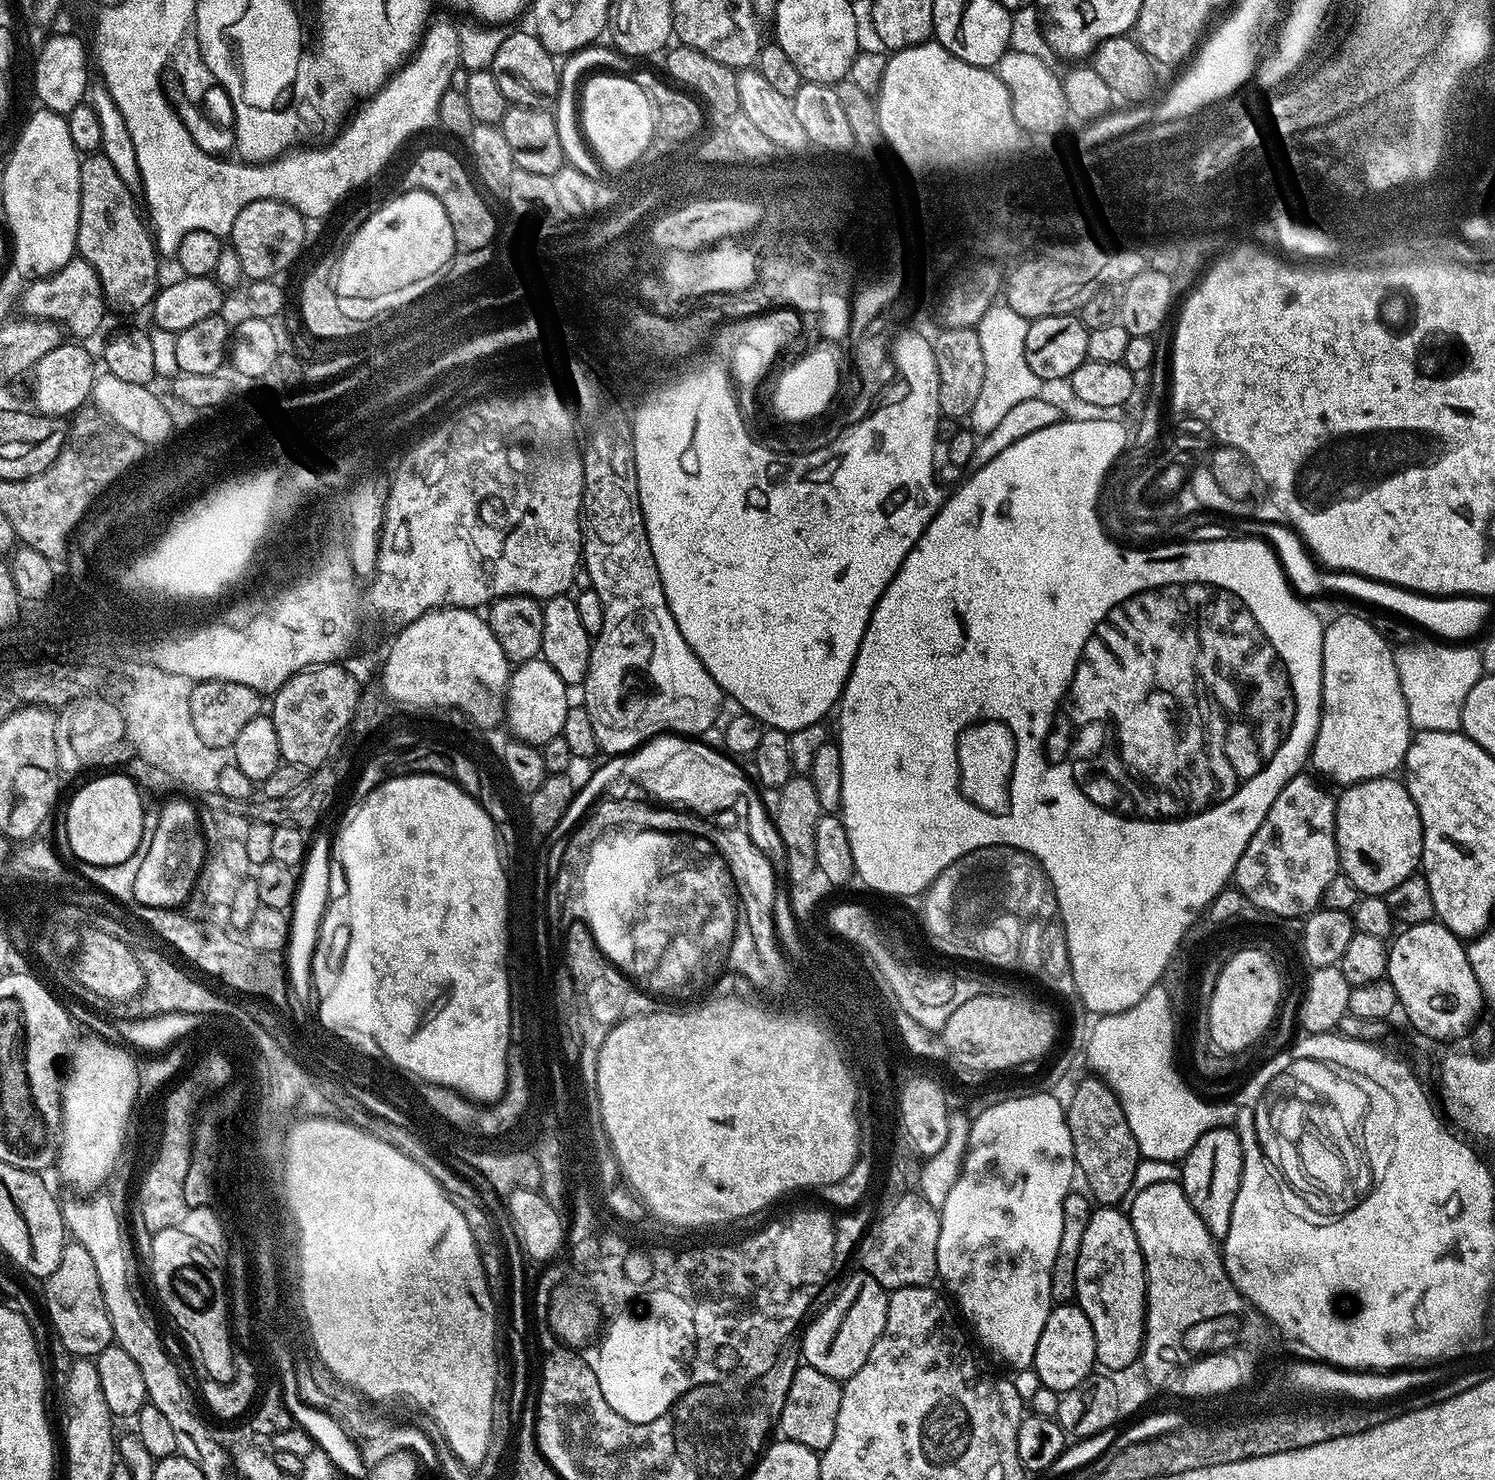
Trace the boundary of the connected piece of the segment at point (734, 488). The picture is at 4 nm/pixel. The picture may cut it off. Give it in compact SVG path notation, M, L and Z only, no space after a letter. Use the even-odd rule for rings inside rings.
M930 350L930 360L922 366L924 386L918 378L912 378L912 384L906 391L912 400L904 399L902 406L894 406L886 410L886 414L872 416L870 422L864 423L862 430L848 432L848 436L840 439L839 446L834 446L826 458L817 459L805 456L797 451L789 454L777 450L774 454L754 450L746 442L744 427L738 428L736 410L730 406L729 388L726 377L721 372L688 372L677 375L680 383L680 416L672 416L672 420L680 420L680 432L652 432L652 434L668 434L674 440L640 440L640 460L638 448L632 448L632 461L636 463L636 493L642 510L642 518L646 526L646 534L650 538L650 550L654 562L658 566L658 574L662 578L662 590L682 636L694 654L710 670L714 682L729 697L732 696L741 704L745 713L753 715L764 726L777 728L786 733L794 733L806 726L814 726L825 719L828 711L835 709L848 681L850 670L854 666L854 658L858 654L858 646L862 646L862 634L866 634L866 626L870 622L870 614L874 606L882 598L886 586L898 574L906 554L918 542L918 538L932 521L934 510L942 503L941 485L938 482L936 468L936 444L938 445L938 422L940 411L940 379L934 350Z

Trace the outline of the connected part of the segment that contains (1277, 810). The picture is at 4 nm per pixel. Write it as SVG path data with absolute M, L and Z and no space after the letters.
M1301 774L1286 782L1286 786L1282 786L1282 794L1274 798L1270 814L1266 814L1266 818L1262 818L1262 826L1254 830L1250 846L1246 846L1246 850L1242 850L1242 858L1236 860L1235 887L1245 888L1256 904L1264 904L1264 908L1272 908L1272 912L1282 912L1287 916L1296 912L1300 918L1315 912L1321 907L1322 890L1326 890L1330 878L1340 872L1336 845L1336 796L1328 793L1323 788L1325 785L1316 780L1311 780L1308 774Z

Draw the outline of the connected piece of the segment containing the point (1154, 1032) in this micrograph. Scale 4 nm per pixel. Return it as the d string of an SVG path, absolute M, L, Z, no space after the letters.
M1153 991L1151 995L1148 995L1143 1004L1137 1005L1136 1009L1132 1012L1125 1013L1124 1016L1114 1017L1099 1017L1096 1020L1097 1024L1091 1025L1090 1031L1087 1033L1086 1039L1086 1064L1089 1069L1093 1068L1095 1075L1104 1083L1110 1085L1112 1092L1120 1100L1120 1106L1126 1116L1126 1122L1130 1126L1130 1134L1134 1134L1134 1142L1138 1142L1138 1150L1141 1157L1145 1161L1148 1160L1161 1160L1162 1163L1168 1164L1171 1160L1176 1162L1183 1161L1187 1156L1190 1149L1194 1146L1194 1142L1198 1142L1198 1138L1202 1138L1202 1134L1206 1134L1211 1128L1222 1128L1231 1125L1236 1119L1236 1113L1238 1111L1237 1105L1226 1104L1228 1102L1215 1102L1208 1103L1201 1099L1196 1099L1195 1096L1191 1096L1188 1093L1188 1089L1184 1088L1180 1080L1177 1080L1176 1072L1172 1070L1172 1064L1169 1064L1169 1040L1172 1040L1172 1028L1171 1021L1169 1020L1168 1001L1165 1000L1164 992Z

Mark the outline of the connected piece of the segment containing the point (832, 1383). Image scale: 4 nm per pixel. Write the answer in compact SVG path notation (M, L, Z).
M801 1363L790 1382L790 1390L786 1390L786 1402L780 1411L780 1419L774 1425L775 1431L778 1433L779 1439L798 1442L814 1453L822 1453L830 1446L830 1442L834 1442L834 1426L838 1426L838 1410L841 1406L841 1381L830 1378L826 1374L821 1374L820 1371L814 1370L809 1364Z

